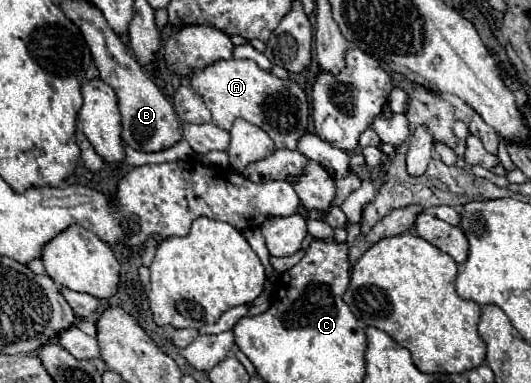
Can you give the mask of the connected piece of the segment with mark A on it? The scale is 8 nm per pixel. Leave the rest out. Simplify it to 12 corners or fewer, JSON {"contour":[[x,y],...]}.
{"contour":[[253,60],[195,68],[191,88],[229,130],[263,128],[297,148],[309,104]]}

